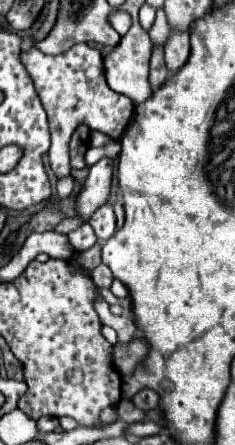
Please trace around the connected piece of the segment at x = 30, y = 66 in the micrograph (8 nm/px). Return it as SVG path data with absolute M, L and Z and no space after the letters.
M78 43L76 47L56 57L42 55L36 49L22 55L24 55L22 63L28 69L36 85L36 91L42 99L42 105L48 113L48 121L52 129L52 147L48 151L52 171L58 179L68 177L72 171L68 161L68 141L76 125L86 123L92 131L102 131L110 135L114 141L118 141L120 135L124 133L124 127L132 121L135 105L132 99L108 87L104 75L104 57L96 47Z

